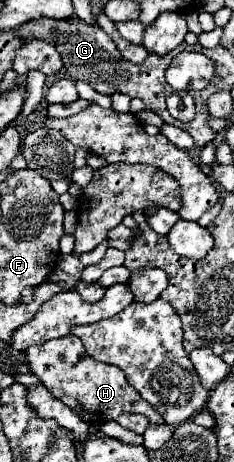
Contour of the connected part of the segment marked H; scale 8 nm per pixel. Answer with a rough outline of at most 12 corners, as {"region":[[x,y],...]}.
{"region":[[73,334],[27,348],[33,374],[89,424],[165,424],[121,368]]}

